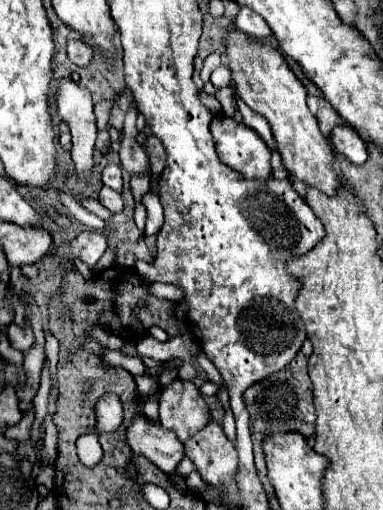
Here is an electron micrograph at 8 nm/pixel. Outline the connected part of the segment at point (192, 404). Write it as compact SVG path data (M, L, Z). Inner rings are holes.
M173 380L159 390L159 414L161 426L173 430L181 442L187 442L209 420L207 404L191 380Z

